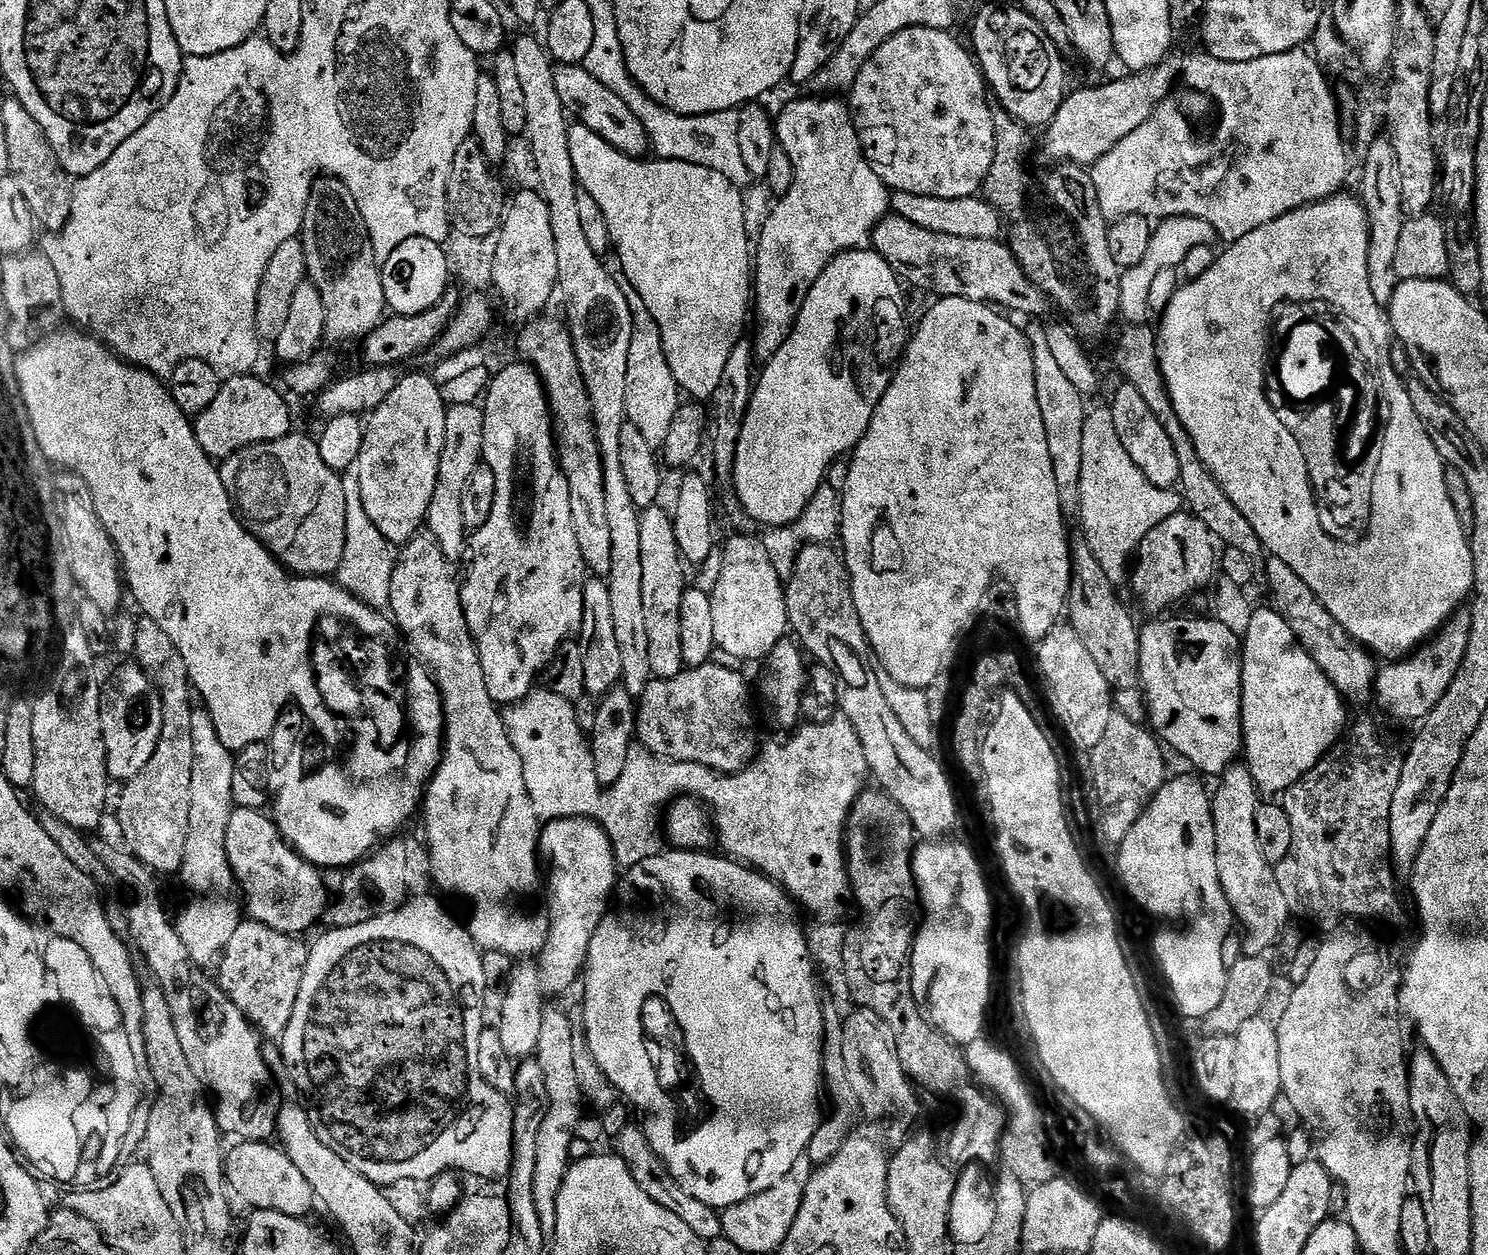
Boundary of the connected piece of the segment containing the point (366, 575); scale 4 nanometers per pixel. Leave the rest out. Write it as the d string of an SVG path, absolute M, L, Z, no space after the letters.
M348 474L342 478L342 482L343 490L346 492L347 538L346 550L336 575L337 583L347 589L351 595L357 596L364 604L377 610L387 609L390 598L390 582L393 581L395 568L393 549L381 531L374 526L369 515L366 514L366 508L362 503L359 477Z

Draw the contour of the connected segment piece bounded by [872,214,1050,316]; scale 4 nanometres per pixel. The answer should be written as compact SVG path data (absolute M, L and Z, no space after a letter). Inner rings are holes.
M895 214L885 216L872 235L873 249L896 271L905 285L913 284L924 292L933 292L936 298L957 296L979 304L1009 308L1004 309L1009 313L1042 315L1050 308L1048 297L1022 270L1011 247L1000 243L999 239L934 234L934 230L922 230L922 226L914 226L914 222L906 222L906 218Z

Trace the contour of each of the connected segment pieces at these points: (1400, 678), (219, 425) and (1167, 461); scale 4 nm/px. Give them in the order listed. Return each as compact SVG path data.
M1457 615L1435 633L1427 643L1415 649L1412 655L1404 658L1401 664L1392 664L1381 672L1379 669L1374 676L1374 700L1380 703L1381 710L1396 720L1424 721L1432 713L1434 706L1442 702L1458 670L1462 670L1471 629L1471 615Z
M256 374L229 376L221 383L218 398L214 398L214 402L194 420L198 446L202 446L209 459L223 462L251 444L274 442L293 431L292 412L284 401L285 393L277 388L271 388Z
M1121 383L1116 397L1110 401L1114 426L1118 430L1118 438L1122 438L1122 446L1126 446L1126 454L1134 458L1134 466L1146 474L1148 481L1159 488L1175 489L1180 484L1180 467L1178 454L1174 454L1174 442L1170 442L1170 434L1166 434L1164 424L1158 422L1154 410L1146 406L1146 398L1133 384Z

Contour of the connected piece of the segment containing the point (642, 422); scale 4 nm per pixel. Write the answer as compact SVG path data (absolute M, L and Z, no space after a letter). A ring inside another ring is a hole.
M636 302L632 304L632 341L630 342L630 362L628 363L628 378L626 380L626 410L628 411L628 423L638 426L642 438L650 442L653 446L663 445L672 430L672 425L677 423L682 411L680 405L682 389L680 383L676 381L670 368L670 362L664 353L662 346L662 334L646 306Z

